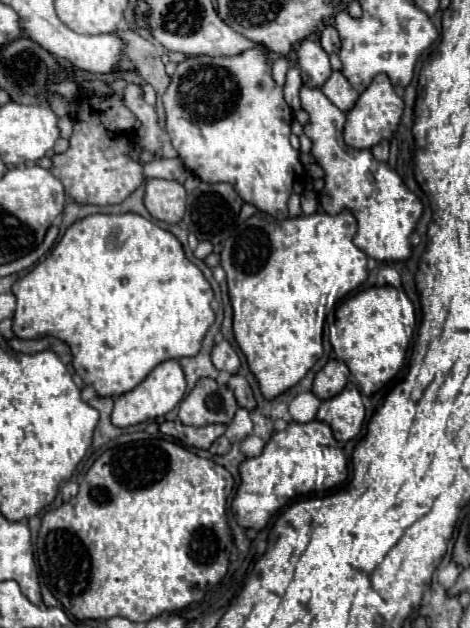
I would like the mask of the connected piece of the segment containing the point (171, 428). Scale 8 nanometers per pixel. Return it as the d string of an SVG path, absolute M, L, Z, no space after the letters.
M165 420L161 424L161 432L173 436L179 444L189 446L189 448L201 448L201 450L209 450L209 446L221 434L225 434L225 430L227 430L225 424L209 424L209 426L201 426L201 428L185 426L179 420L173 420L173 422Z

